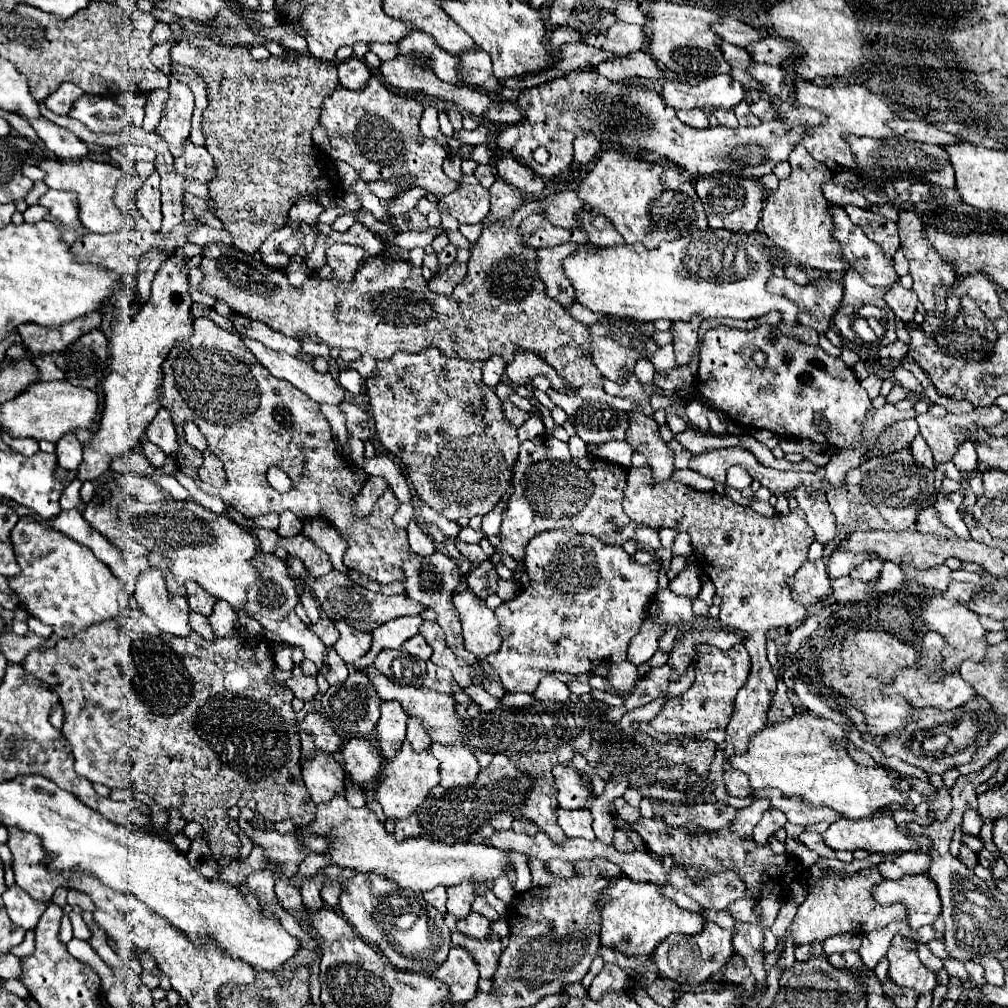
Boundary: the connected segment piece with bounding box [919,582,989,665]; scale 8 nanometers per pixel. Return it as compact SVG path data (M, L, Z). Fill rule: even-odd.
M953 582L953 584L949 584L949 588L947 588L945 592L931 596L931 598L925 600L923 606L919 608L919 618L921 618L921 622L923 622L929 630L941 634L947 642L947 647L944 647L942 651L944 660L950 657L952 661L955 661L955 664L961 665L964 658L971 658L971 660L979 662L979 660L983 660L983 656L985 656L985 652L987 652L987 648L989 648L989 644L985 642L985 634L987 634L987 632L985 632L985 628L979 624L977 614L973 614L973 612L963 604L963 602L969 602L971 596L973 596L975 592L979 592L979 590L981 590L981 588L975 586L975 584L971 584L971 582Z

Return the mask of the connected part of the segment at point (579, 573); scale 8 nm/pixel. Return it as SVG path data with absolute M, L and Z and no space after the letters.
M547 530L529 540L525 548L525 572L529 584L523 586L513 600L503 602L495 610L501 648L497 650L497 658L495 654L487 658L501 676L505 690L531 694L537 688L537 682L553 670L595 674L597 664L605 664L609 686L619 694L631 694L639 680L639 672L637 666L627 660L627 648L647 616L647 604L655 594L659 568L659 562L649 566L635 562L621 544L603 544L591 534L579 534L573 530Z

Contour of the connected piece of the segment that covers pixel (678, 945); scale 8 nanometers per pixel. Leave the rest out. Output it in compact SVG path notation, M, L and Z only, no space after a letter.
M705 922L703 930L695 936L681 936L671 934L667 940L663 940L655 952L655 964L659 966L659 974L663 978L669 978L675 984L687 986L687 984L701 984L711 978L711 974L719 972L725 962L733 956L731 946L731 930L719 928L715 922Z

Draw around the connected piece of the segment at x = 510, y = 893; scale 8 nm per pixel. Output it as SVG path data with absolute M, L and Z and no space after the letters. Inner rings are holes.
M501 874L501 876L495 880L493 892L495 892L495 896L497 896L497 898L505 900L507 904L513 900L513 896L515 896L515 890L513 890L513 884L511 884L511 880L507 878L507 874Z

